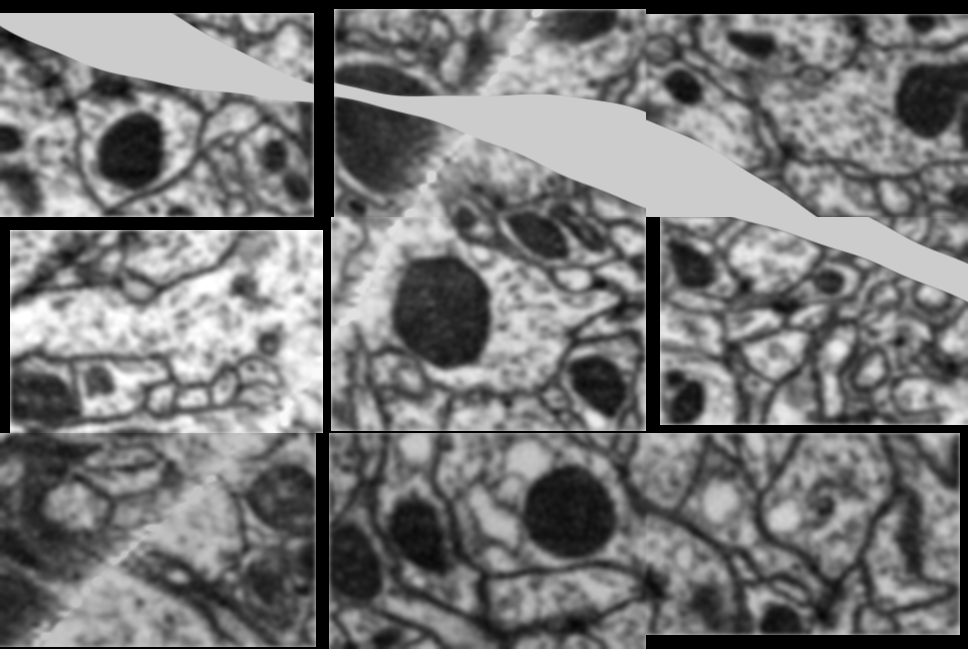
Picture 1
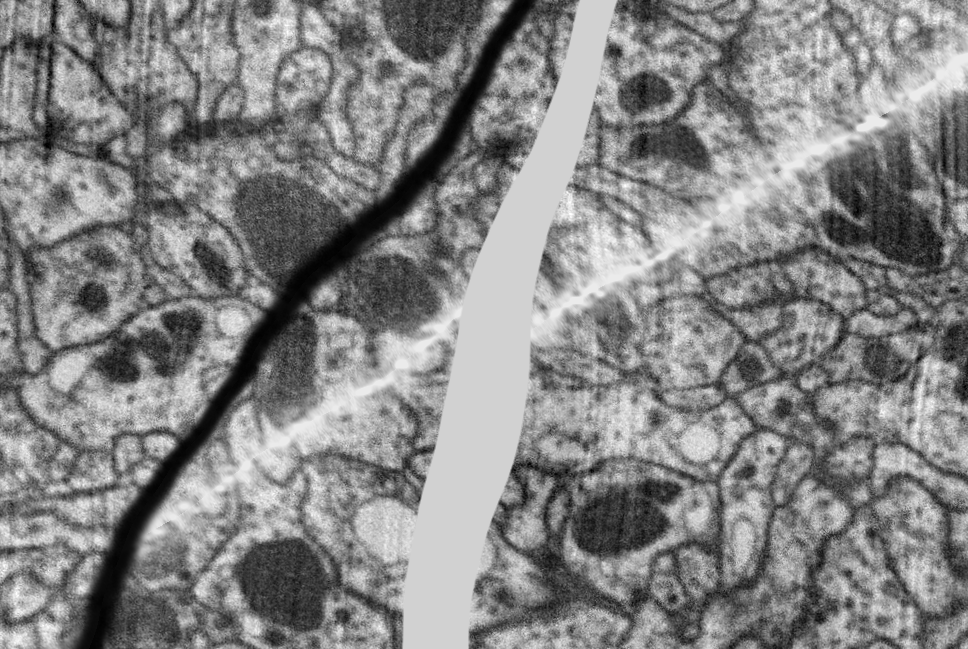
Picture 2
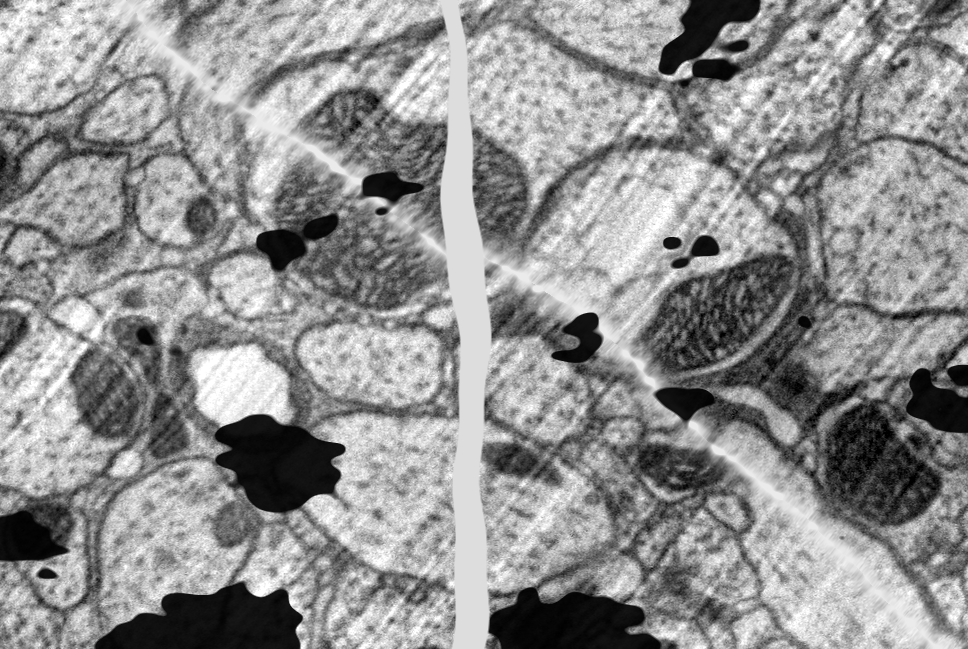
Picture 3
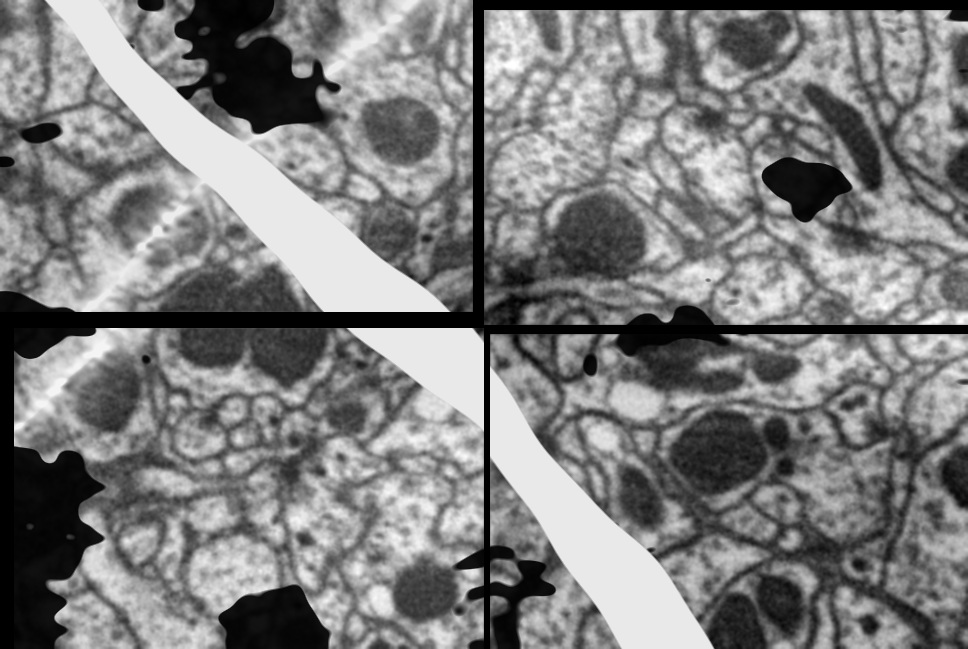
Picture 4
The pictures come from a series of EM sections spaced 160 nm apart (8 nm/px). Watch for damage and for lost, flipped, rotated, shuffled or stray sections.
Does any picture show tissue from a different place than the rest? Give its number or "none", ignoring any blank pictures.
3

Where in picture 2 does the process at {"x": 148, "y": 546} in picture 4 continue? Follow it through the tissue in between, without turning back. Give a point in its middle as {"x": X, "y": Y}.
{"x": 26, "y": 595}

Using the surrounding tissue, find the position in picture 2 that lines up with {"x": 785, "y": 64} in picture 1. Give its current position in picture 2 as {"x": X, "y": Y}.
{"x": 672, "y": 186}

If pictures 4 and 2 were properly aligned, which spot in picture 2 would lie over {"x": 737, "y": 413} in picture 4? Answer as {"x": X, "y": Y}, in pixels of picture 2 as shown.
{"x": 650, "y": 472}

